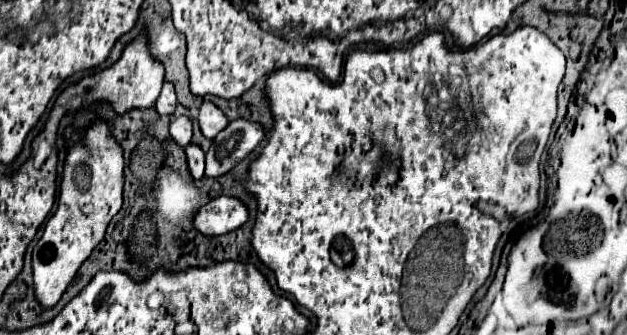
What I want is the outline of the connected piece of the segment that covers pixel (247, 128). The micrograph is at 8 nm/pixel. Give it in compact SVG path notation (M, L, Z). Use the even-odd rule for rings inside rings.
M238 118L230 122L214 140L206 152L206 176L216 178L230 172L242 162L264 138L260 124Z

